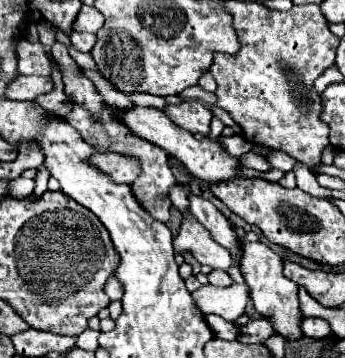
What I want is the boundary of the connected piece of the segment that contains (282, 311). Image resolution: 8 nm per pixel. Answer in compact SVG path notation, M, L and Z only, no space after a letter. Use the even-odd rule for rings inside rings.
M233 225L233 229L237 231L237 235L241 239L241 249L243 249L241 271L243 271L245 283L251 289L251 299L253 299L255 309L259 311L261 317L265 317L273 323L275 333L283 335L289 341L301 339L303 337L303 331L301 331L303 313L299 309L299 297L297 297L299 287L297 287L297 283L293 283L291 279L287 279L283 275L283 259L277 253L273 253L265 243L245 243L243 241L245 231L239 229L237 225Z

